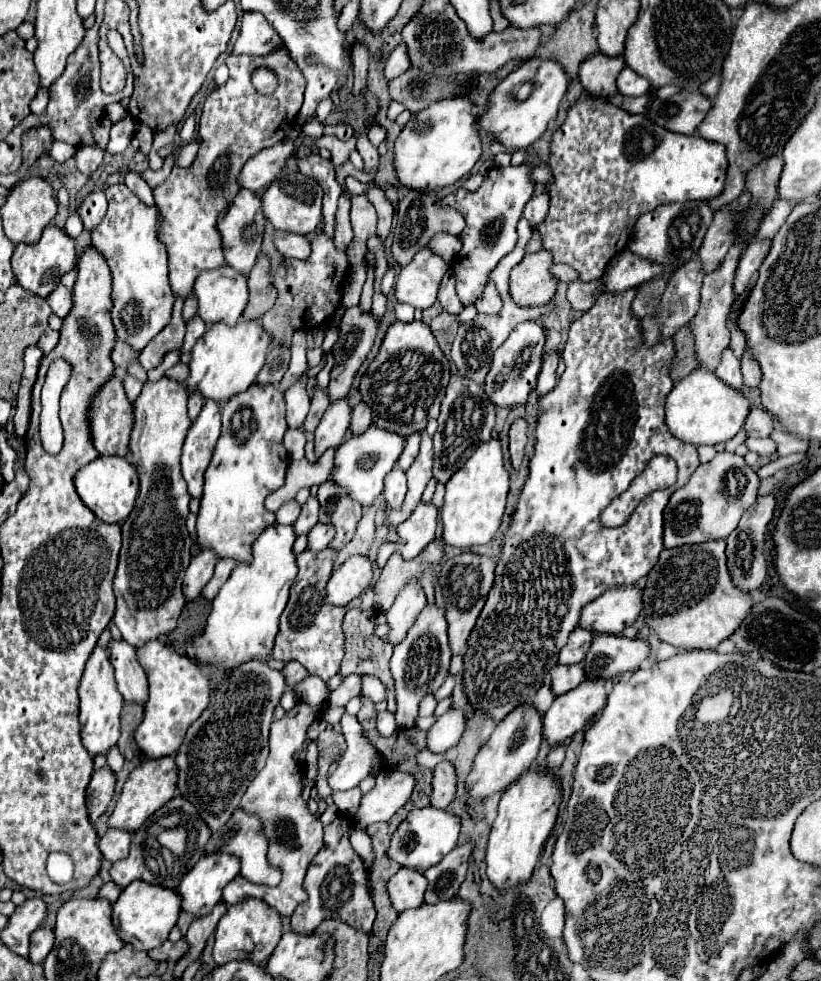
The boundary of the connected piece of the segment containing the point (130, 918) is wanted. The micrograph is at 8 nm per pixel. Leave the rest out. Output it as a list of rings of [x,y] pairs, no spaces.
[[[132,882],[132,886],[124,888],[118,900],[112,904],[112,924],[116,928],[118,938],[124,944],[130,944],[134,950],[152,950],[168,940],[168,932],[176,924],[180,916],[180,896],[174,890],[152,886],[146,882]]]

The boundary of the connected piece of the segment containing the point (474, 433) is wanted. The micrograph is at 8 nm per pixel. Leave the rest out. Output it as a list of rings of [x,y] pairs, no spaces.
[[[458,374],[450,376],[450,382],[446,386],[446,396],[442,400],[442,410],[438,416],[438,430],[434,434],[434,468],[432,476],[436,482],[446,484],[474,454],[474,450],[488,442],[494,428],[494,416],[496,406],[492,408],[492,402],[484,398],[484,390],[476,382],[468,382],[468,378],[460,378]]]

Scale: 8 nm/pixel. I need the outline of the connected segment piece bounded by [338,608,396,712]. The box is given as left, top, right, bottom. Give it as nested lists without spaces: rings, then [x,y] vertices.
[[[350,608],[344,616],[344,624],[342,624],[342,630],[344,630],[344,638],[346,638],[346,654],[344,654],[344,660],[340,664],[340,670],[338,674],[342,678],[346,678],[348,674],[358,674],[358,676],[374,676],[378,678],[388,694],[386,694],[386,702],[388,702],[388,712],[396,712],[396,700],[394,700],[394,686],[392,686],[392,674],[390,674],[390,668],[388,668],[388,662],[390,662],[390,656],[392,656],[392,646],[388,646],[388,642],[384,638],[378,638],[374,636],[374,626],[376,626],[376,612],[370,608],[366,612],[360,612],[358,608]]]

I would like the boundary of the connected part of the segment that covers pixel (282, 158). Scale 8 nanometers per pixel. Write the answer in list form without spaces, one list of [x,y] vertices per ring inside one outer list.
[[[284,140],[284,142],[278,142],[276,146],[270,146],[268,150],[262,150],[254,158],[250,158],[240,170],[240,176],[238,176],[240,188],[256,192],[272,184],[278,178],[278,174],[284,170],[286,160],[292,154],[292,148],[294,144]]]

